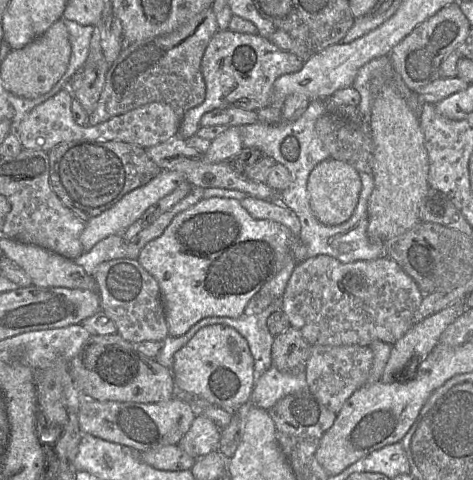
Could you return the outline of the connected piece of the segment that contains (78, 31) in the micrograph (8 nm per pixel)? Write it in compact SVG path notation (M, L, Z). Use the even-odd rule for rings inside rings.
M63 17L59 20L62 20L67 28L71 45L71 56L65 74L51 89L49 99L62 89L70 87L70 81L80 71L88 57L90 40L94 30L94 26L91 25L83 26Z

